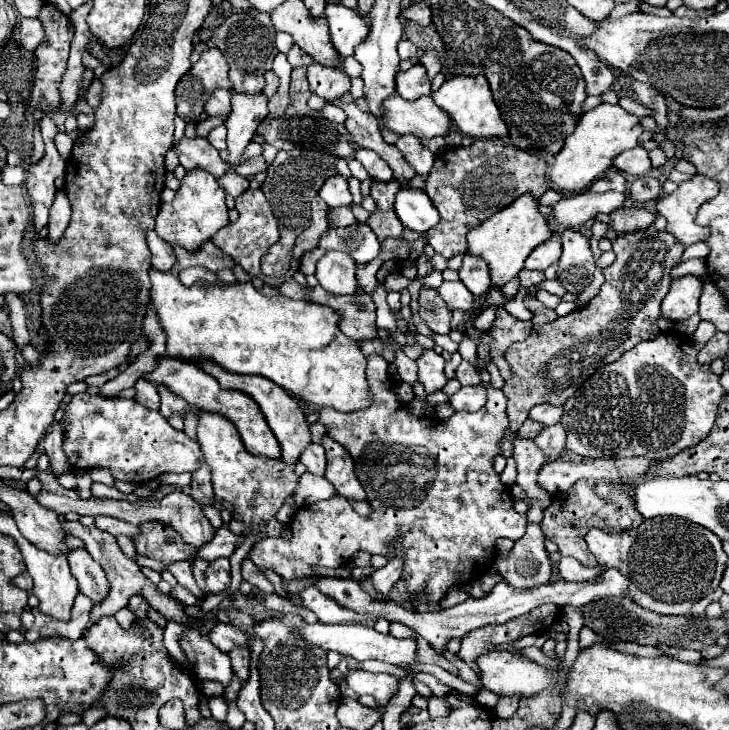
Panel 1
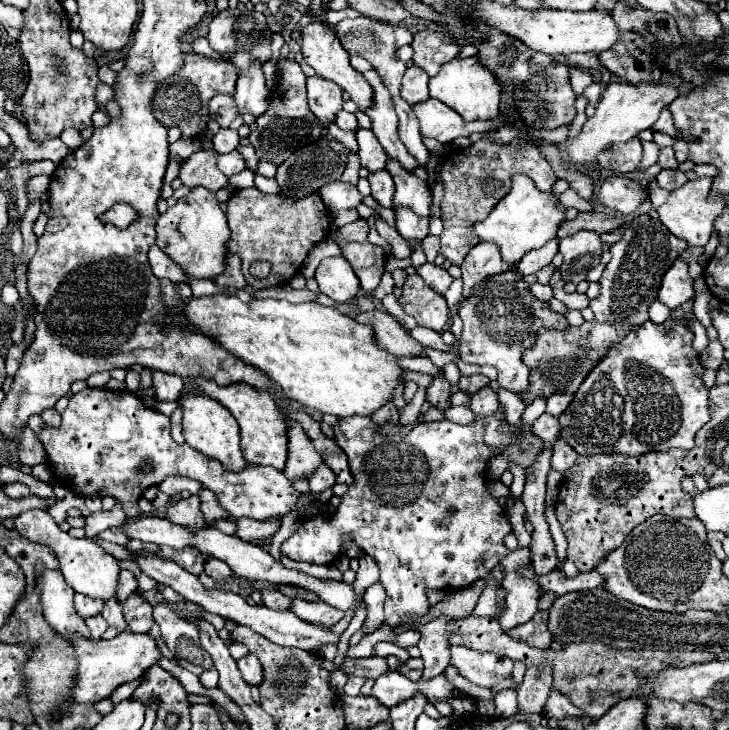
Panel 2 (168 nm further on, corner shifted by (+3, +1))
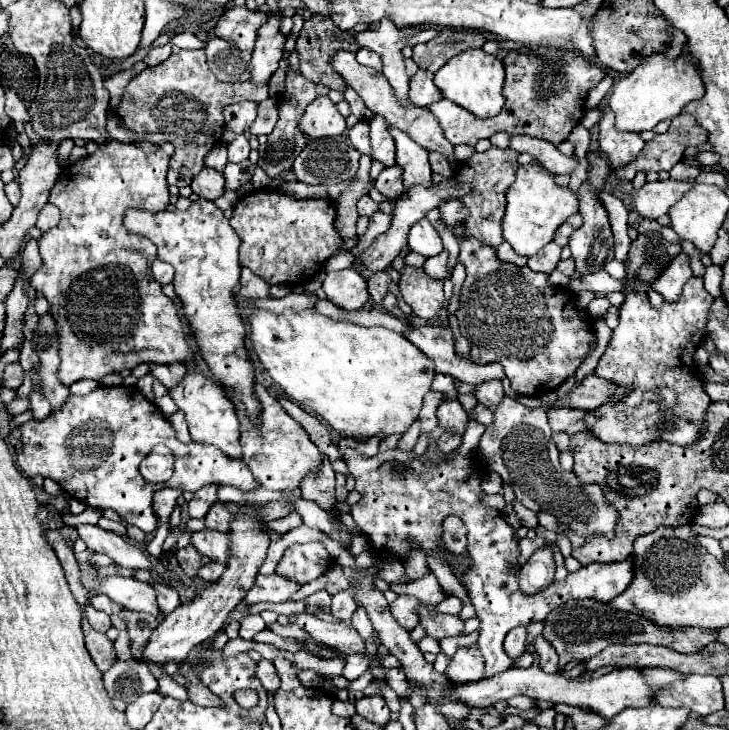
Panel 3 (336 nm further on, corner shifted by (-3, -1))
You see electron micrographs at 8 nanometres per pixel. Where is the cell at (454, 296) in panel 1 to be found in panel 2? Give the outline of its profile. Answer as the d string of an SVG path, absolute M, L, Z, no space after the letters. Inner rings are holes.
M428 262L424 266L420 266L420 268L416 268L416 274L420 274L424 278L424 282L432 290L436 290L438 294L444 294L448 290L448 286L452 284L452 280L454 280L444 268L440 268L436 264L428 264Z

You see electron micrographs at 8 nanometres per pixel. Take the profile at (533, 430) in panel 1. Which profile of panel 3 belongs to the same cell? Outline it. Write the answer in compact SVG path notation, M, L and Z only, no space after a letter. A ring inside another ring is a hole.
M552 408L548 410L548 420L554 432L568 432L570 436L576 432L586 430L584 418L588 412L584 410L572 410L572 408Z

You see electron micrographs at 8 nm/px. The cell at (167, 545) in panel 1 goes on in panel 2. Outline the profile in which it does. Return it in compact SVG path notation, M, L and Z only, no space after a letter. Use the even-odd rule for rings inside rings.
M160 548L158 558L166 558L182 566L184 570L192 574L200 574L204 570L204 556L198 550L192 548L182 548L182 550L170 550L170 548Z

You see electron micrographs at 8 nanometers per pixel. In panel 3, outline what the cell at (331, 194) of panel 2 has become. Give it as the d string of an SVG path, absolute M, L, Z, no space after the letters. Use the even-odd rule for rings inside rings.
M362 196L358 200L358 212L360 212L360 216L370 218L376 210L378 210L378 202L374 202L370 196Z

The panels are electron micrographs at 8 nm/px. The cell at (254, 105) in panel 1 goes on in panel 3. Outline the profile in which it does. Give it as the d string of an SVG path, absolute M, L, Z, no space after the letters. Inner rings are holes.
M266 4L262 6L262 12L268 14L268 20L258 30L256 46L252 52L252 82L268 82L274 70L278 68L278 62L282 60L282 50L286 42L286 34L280 32L282 18L274 14Z

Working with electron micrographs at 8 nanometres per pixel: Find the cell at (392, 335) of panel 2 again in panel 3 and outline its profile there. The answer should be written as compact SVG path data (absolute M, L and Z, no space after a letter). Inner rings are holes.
M420 326L420 328L412 328L406 334L406 338L436 364L436 372L450 374L460 382L480 386L480 382L488 382L492 378L496 380L504 378L504 370L500 364L482 366L466 356L460 356L456 352L456 338L452 328Z

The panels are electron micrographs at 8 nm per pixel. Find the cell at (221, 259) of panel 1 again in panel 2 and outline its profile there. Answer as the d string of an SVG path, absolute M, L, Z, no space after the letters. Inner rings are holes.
M226 254L226 268L224 272L214 280L218 286L234 286L234 288L244 288L246 278L240 272L240 258L234 254Z

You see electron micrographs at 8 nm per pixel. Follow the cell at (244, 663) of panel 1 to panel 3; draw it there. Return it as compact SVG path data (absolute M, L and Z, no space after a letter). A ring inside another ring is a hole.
M268 660L258 662L256 676L258 676L258 680L262 682L262 686L264 686L264 690L266 690L268 694L274 694L274 692L278 690L278 674L276 674L272 662L268 662Z

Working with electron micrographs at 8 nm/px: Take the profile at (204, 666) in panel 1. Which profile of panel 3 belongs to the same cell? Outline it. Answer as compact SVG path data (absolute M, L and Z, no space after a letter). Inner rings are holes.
M156 582L152 584L154 590L156 590L156 596L158 596L158 606L164 614L170 614L172 610L176 610L180 606L180 600L178 600L178 592L166 584L166 582Z

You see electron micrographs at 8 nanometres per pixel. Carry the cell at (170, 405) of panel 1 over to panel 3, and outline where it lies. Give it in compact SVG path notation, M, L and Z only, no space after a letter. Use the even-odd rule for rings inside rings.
M174 362L172 366L160 366L160 364L148 364L150 366L150 372L154 378L158 378L166 388L172 388L176 386L176 382L186 374L186 366L184 364L178 364Z

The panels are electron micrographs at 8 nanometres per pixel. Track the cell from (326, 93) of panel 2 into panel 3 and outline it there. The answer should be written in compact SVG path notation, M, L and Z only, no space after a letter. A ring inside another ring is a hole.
M320 96L308 104L306 112L302 114L300 130L304 130L304 134L310 138L340 136L346 130L346 120L338 114L334 102L328 96Z

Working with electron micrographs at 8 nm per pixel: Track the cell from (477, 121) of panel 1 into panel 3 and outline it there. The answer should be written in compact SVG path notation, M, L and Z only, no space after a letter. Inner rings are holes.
M482 48L466 50L466 54L458 54L456 58L450 58L446 66L434 74L434 84L442 90L444 98L466 108L478 118L496 116L504 106L504 96L502 96L504 64L496 56L486 54Z

